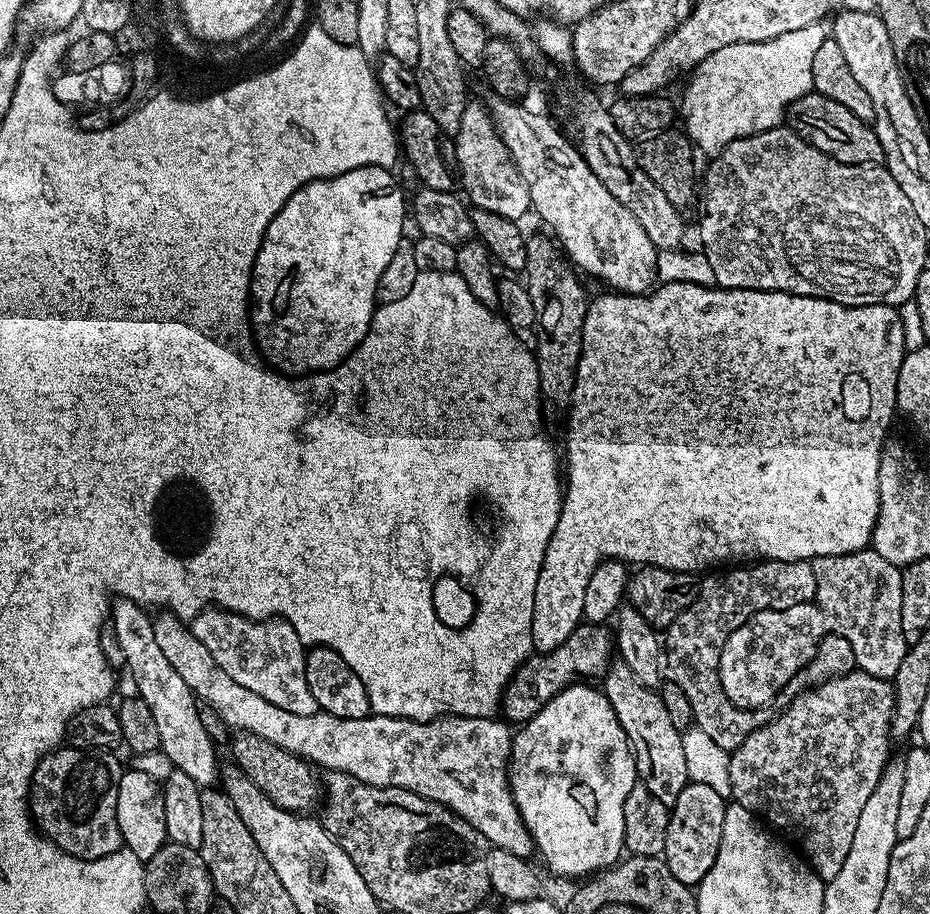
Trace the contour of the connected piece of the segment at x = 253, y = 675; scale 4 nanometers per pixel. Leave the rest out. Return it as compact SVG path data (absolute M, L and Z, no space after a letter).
M213 606L199 612L189 623L189 628L198 642L202 642L202 646L213 655L219 668L234 682L241 683L254 694L261 695L266 701L290 713L309 717L319 711L306 683L306 646L286 620L248 619L237 612Z

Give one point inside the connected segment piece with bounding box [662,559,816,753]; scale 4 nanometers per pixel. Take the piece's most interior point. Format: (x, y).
(691, 652)

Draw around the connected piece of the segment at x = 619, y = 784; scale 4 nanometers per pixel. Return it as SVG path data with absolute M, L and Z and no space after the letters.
M577 682L562 690L513 735L508 786L532 835L535 851L541 852L549 870L560 876L584 878L612 867L621 859L625 851L622 810L626 794L637 782L636 759L632 757L622 722L618 722L618 714L614 714L614 706L610 706L603 691L591 683Z

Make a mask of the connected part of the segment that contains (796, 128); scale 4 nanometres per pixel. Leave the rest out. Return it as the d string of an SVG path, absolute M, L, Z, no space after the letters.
M815 90L798 98L787 108L786 124L810 146L822 150L838 162L879 165L884 159L882 142L878 142L875 127L869 121L858 118L858 114L846 110L846 106L834 102L834 98L826 98Z

